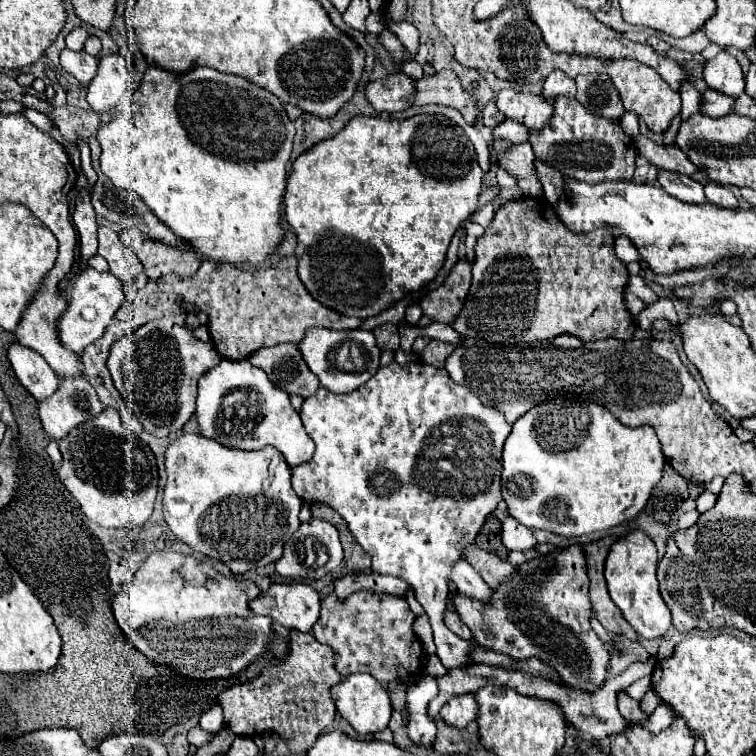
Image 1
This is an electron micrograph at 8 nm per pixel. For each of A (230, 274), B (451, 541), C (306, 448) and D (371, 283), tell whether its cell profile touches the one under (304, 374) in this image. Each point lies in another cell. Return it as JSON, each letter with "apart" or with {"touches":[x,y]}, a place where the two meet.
{"A":{"touches":[269,346]},"B":{"touches":[314,393]},"C":{"touches":[267,377]},"D":"apart"}

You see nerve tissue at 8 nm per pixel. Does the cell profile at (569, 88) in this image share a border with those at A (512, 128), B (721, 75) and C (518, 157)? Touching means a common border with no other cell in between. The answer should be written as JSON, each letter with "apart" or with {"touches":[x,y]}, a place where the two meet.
{"A":"apart","B":"apart","C":"apart"}

